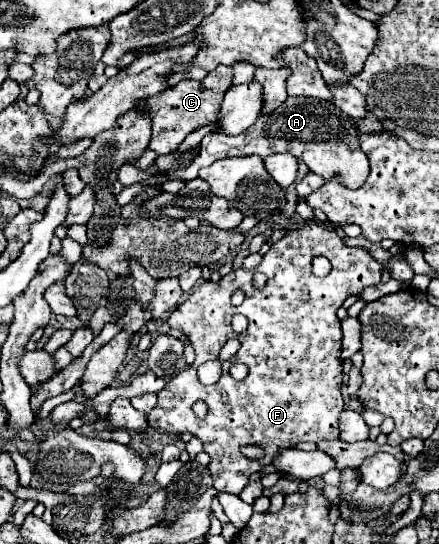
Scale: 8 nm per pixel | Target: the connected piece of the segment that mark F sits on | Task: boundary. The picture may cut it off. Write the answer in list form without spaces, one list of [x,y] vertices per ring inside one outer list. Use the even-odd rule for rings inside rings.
[[[314,220],[306,222],[302,228],[292,230],[282,240],[274,242],[270,250],[264,254],[264,260],[258,268],[238,268],[232,270],[228,276],[222,276],[218,282],[204,282],[190,294],[170,316],[166,318],[166,324],[170,328],[182,330],[196,352],[196,362],[188,366],[184,372],[174,376],[166,386],[158,392],[158,404],[154,410],[146,414],[148,424],[156,430],[164,432],[190,432],[196,436],[204,452],[212,458],[208,464],[212,486],[218,492],[228,494],[240,494],[242,488],[248,484],[248,476],[252,472],[260,472],[264,466],[274,462],[274,456],[284,448],[294,448],[298,442],[320,442],[320,440],[336,440],[338,438],[338,414],[344,410],[344,400],[340,394],[342,388],[342,360],[340,360],[340,320],[336,318],[336,310],[344,304],[344,300],[350,294],[360,294],[366,286],[374,286],[380,282],[382,266],[372,254],[364,248],[350,248],[344,244],[344,240],[334,232],[326,230],[324,224],[318,224]],[[316,256],[324,256],[332,262],[332,270],[328,276],[318,278],[312,272],[312,260]],[[256,272],[264,272],[268,276],[268,282],[264,288],[254,288],[252,278]],[[242,290],[244,302],[240,306],[230,304],[230,296]],[[244,314],[248,318],[248,328],[244,332],[232,330],[232,316]],[[230,340],[240,340],[240,350],[226,362],[222,362],[222,378],[212,386],[202,386],[196,368],[204,364],[206,360],[218,360],[220,348]],[[234,362],[242,362],[248,366],[248,376],[242,382],[236,382],[230,376],[230,366]],[[194,402],[206,402],[208,414],[204,418],[198,418],[192,410]],[[246,444],[258,444],[264,448],[262,460],[248,460],[240,454],[240,448]]]

